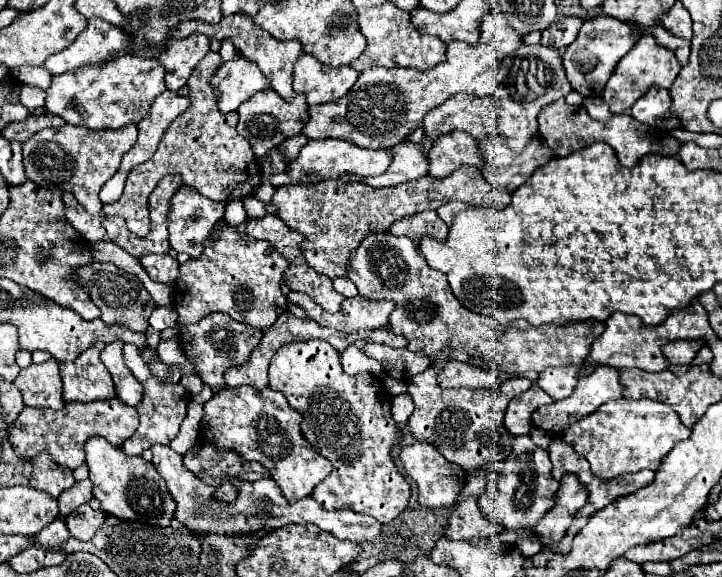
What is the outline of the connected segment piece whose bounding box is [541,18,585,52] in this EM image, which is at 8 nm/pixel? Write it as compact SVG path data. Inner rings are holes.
M563 18L559 24L551 24L547 30L543 30L543 46L553 46L559 52L563 52L575 38L579 28L583 26L583 18Z

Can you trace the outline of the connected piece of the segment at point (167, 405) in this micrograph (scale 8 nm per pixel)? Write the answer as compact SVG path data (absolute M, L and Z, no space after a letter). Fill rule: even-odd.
M125 344L123 348L123 354L125 354L125 364L129 366L129 370L135 374L135 378L141 382L143 386L143 398L141 402L135 406L137 412L139 412L139 428L137 432L125 440L125 444L121 446L121 450L127 454L127 456L141 456L143 450L151 448L153 444L163 444L163 446L169 446L169 442L177 436L179 432L179 426L187 414L187 402L191 400L191 394L187 394L187 390L179 384L173 384L173 382L163 382L159 378L153 378L153 374L149 372L147 364L143 362L141 354L139 354L139 348L137 346L131 346L131 344Z

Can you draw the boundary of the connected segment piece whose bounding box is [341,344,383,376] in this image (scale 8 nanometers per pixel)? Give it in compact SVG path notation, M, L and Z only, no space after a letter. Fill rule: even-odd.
M349 346L343 354L341 354L341 364L343 364L343 370L351 376L359 374L359 372L369 372L373 376L379 376L383 372L383 366L377 362L377 360L371 360L367 358L357 346Z

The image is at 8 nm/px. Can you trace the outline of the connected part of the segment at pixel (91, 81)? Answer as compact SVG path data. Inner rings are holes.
M129 54L113 58L107 66L79 66L79 70L51 78L51 86L45 90L45 108L61 116L67 124L87 128L121 128L127 122L139 124L149 112L153 98L167 90L163 76L165 70L157 60Z

